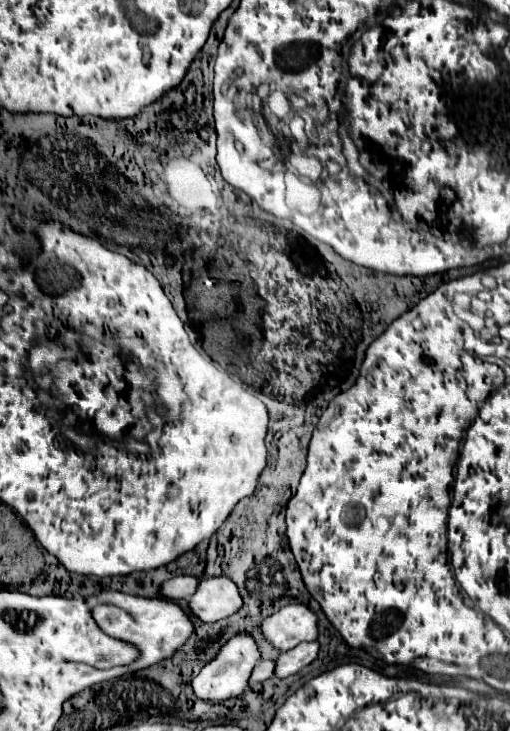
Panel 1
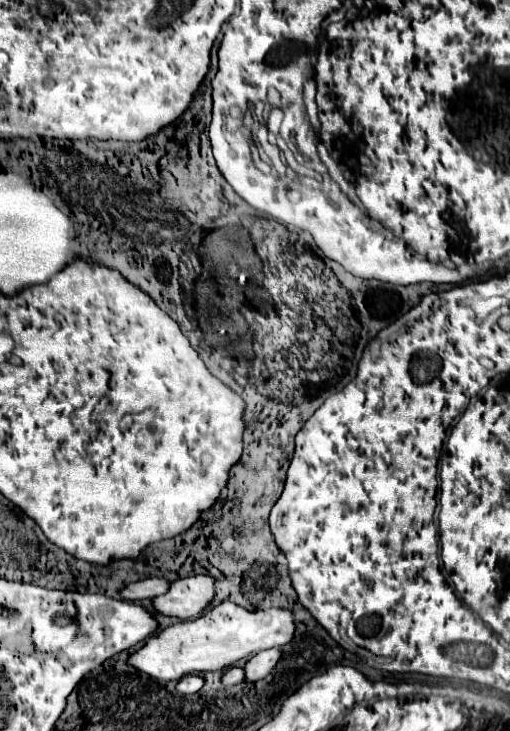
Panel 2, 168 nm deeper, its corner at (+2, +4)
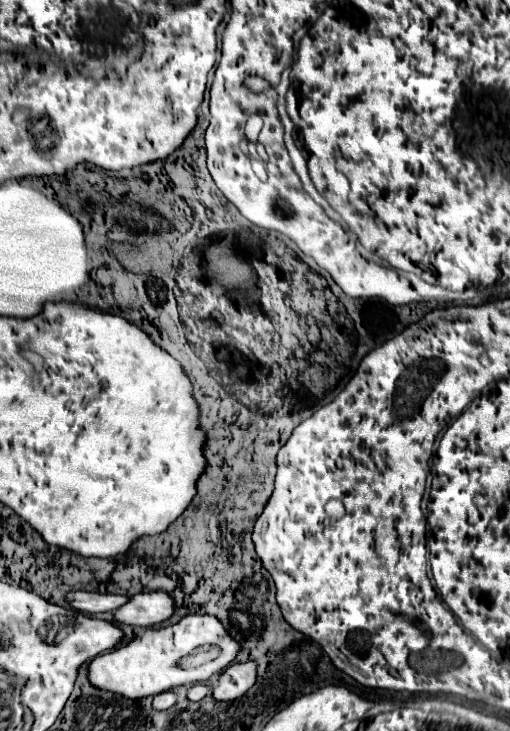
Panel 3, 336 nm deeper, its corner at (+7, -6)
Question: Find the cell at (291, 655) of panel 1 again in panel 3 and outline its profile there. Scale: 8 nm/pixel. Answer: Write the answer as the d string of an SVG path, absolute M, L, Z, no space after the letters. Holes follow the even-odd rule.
M244 662L244 664L230 664L220 678L218 684L212 688L212 698L218 702L230 702L240 696L244 696L252 684L256 682L256 664Z

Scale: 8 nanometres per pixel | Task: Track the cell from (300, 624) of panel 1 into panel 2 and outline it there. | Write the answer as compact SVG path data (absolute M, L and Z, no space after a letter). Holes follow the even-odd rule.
M221 602L203 616L177 622L149 638L141 650L131 654L129 664L157 680L179 680L185 674L219 670L251 654L255 656L261 650L285 646L295 638L295 630L297 626L291 610L247 610L233 602Z

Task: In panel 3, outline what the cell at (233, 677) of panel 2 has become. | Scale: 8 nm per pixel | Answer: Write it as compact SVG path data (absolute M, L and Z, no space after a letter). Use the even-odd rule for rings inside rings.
M194 684L194 686L190 686L188 688L188 692L186 692L186 698L190 700L190 702L198 702L198 700L202 700L204 696L210 696L210 686L202 686L202 684Z

